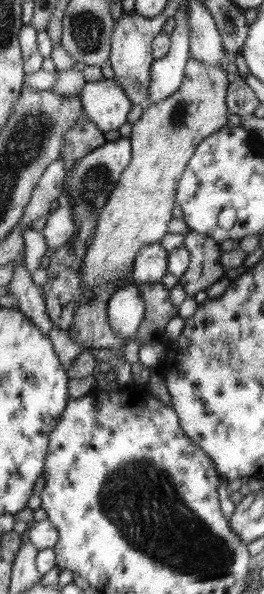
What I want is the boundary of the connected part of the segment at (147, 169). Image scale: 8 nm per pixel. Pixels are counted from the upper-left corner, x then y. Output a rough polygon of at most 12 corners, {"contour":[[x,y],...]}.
{"contour":[[225,63],[132,124],[81,285],[121,283],[159,243],[198,144],[229,124]]}

